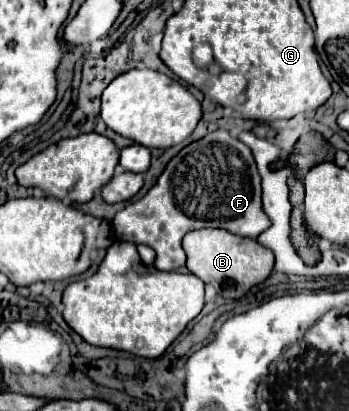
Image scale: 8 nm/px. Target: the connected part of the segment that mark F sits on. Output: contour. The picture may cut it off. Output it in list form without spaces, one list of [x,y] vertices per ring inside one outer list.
[[[219,129],[187,147],[167,163],[165,171],[145,197],[119,211],[111,223],[117,241],[153,247],[157,253],[155,267],[161,271],[175,271],[185,265],[181,239],[187,231],[217,227],[239,237],[255,239],[271,225],[261,207],[261,177],[245,143],[229,131]]]

